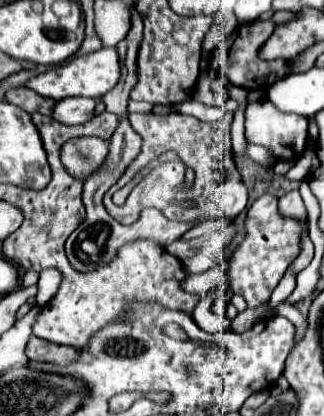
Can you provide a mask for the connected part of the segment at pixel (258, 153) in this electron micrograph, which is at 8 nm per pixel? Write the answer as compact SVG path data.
M249 144L247 146L247 155L256 163L260 164L263 167L272 167L273 166L273 156L269 149Z

